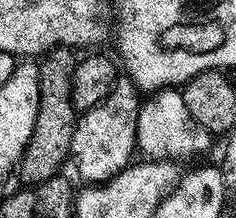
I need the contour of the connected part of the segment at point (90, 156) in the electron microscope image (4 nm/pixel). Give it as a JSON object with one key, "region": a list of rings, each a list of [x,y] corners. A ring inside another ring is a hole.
{"region":[[[118,78],[111,93],[99,105],[84,112],[73,127],[73,140],[69,146],[71,163],[89,185],[100,185],[114,179],[124,167],[130,166],[137,145],[137,121],[143,99],[132,78]],[[138,95],[138,96],[137,96]],[[130,158],[130,159],[129,159]]]}

